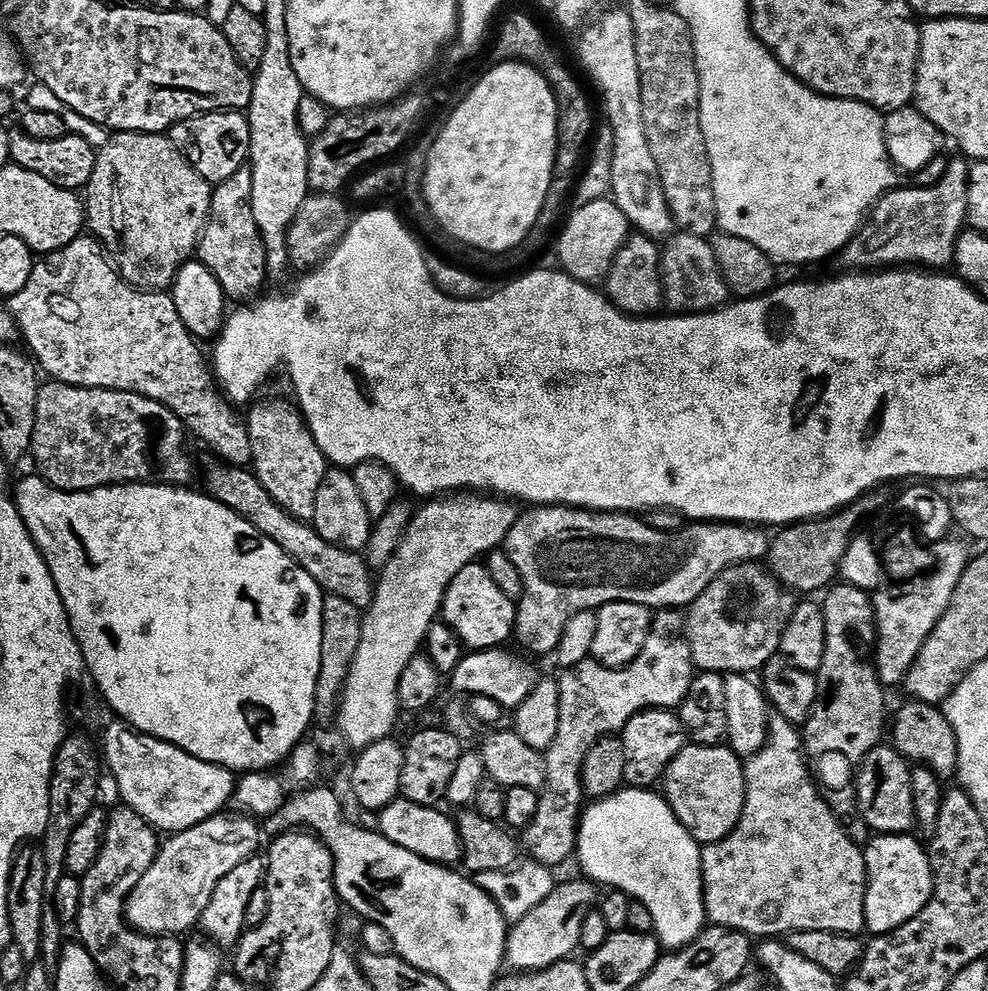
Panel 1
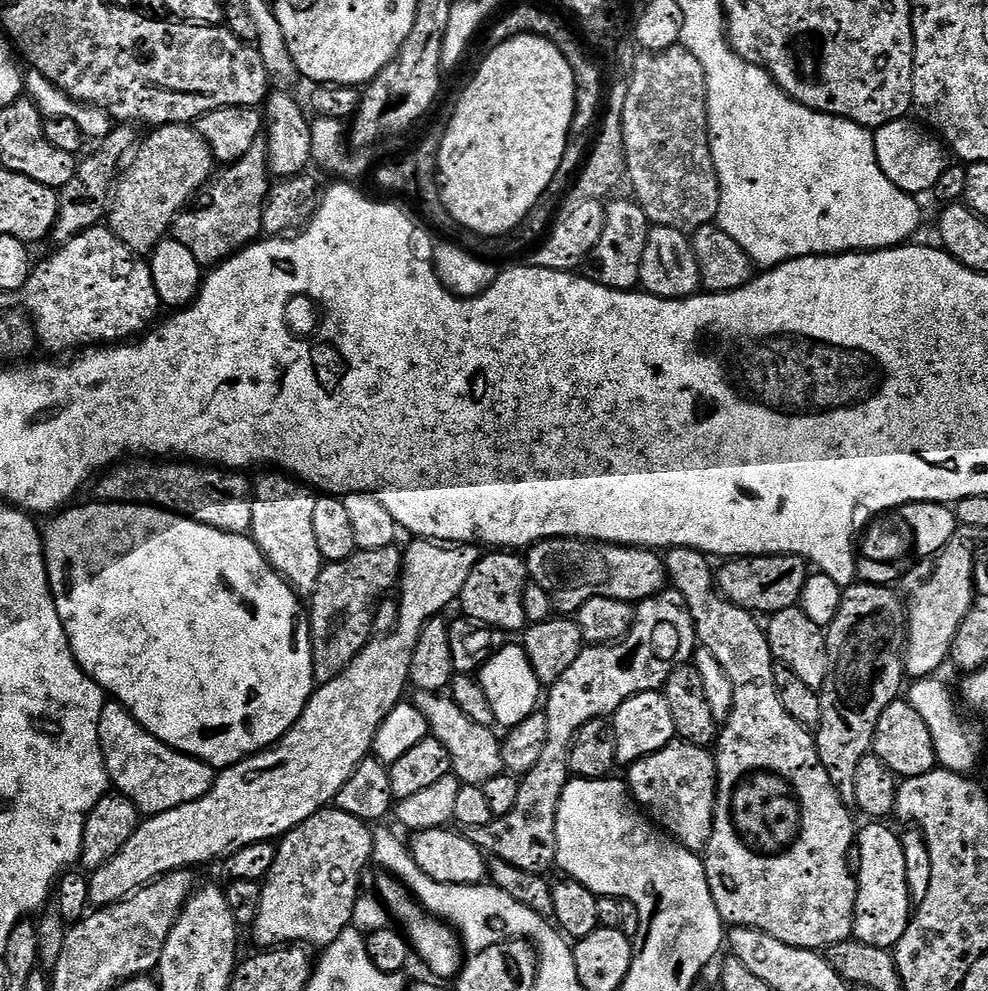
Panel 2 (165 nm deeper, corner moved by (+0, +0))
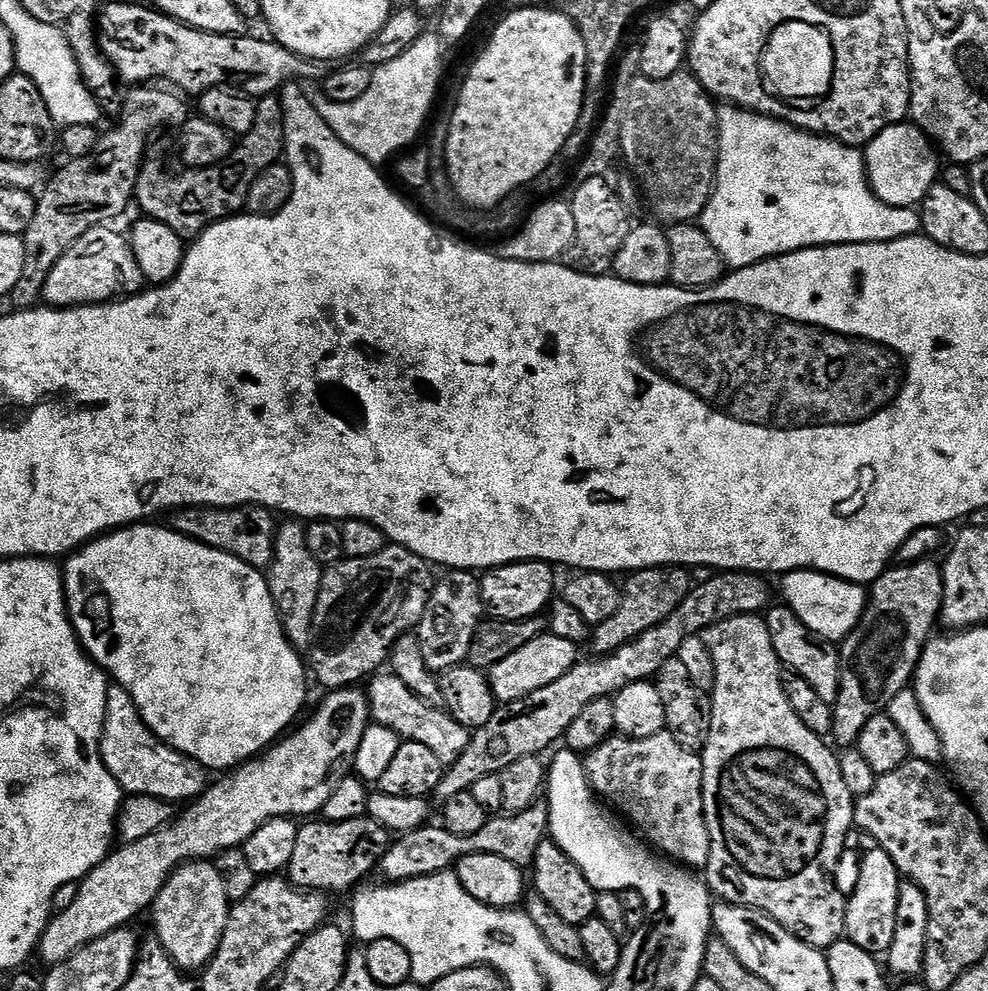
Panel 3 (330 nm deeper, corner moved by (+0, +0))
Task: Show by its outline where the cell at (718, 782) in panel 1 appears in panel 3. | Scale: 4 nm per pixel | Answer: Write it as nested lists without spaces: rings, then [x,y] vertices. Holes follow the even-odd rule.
[[[667,730],[641,740],[616,734],[599,744],[593,752],[587,753],[584,770],[588,773],[588,783],[592,785],[597,797],[611,805],[633,829],[638,830],[639,835],[657,853],[692,870],[707,869],[710,858],[710,830],[704,817],[704,762],[697,753],[682,750],[682,746],[674,742]]]

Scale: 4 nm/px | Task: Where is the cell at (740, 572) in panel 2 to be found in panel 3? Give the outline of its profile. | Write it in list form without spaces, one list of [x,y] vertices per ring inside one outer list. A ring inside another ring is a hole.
[[[721,571],[709,576],[712,576],[709,580],[701,584],[699,581],[688,591],[670,618],[646,630],[646,634],[626,642],[626,646],[607,656],[581,659],[573,668],[566,670],[558,682],[550,682],[550,686],[542,686],[542,690],[534,690],[534,694],[526,694],[526,698],[500,704],[494,718],[472,732],[472,741],[466,746],[462,758],[447,765],[442,782],[438,782],[436,787],[435,799],[443,802],[454,798],[454,794],[471,792],[478,778],[497,775],[506,770],[510,762],[518,762],[518,758],[544,754],[551,744],[559,745],[563,741],[570,722],[574,722],[590,702],[615,697],[616,693],[626,690],[626,686],[634,686],[634,682],[651,681],[656,672],[662,670],[678,650],[682,650],[682,642],[686,642],[686,638],[701,635],[718,622],[726,622],[735,616],[760,614],[769,607],[768,584],[763,575]]]

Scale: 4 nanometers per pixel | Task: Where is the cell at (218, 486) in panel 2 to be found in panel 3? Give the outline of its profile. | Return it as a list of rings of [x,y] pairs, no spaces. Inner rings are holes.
[[[257,504],[244,508],[182,508],[172,518],[171,527],[177,532],[214,550],[234,554],[234,558],[246,562],[246,566],[266,570],[272,564],[278,520],[269,509],[259,508]]]

